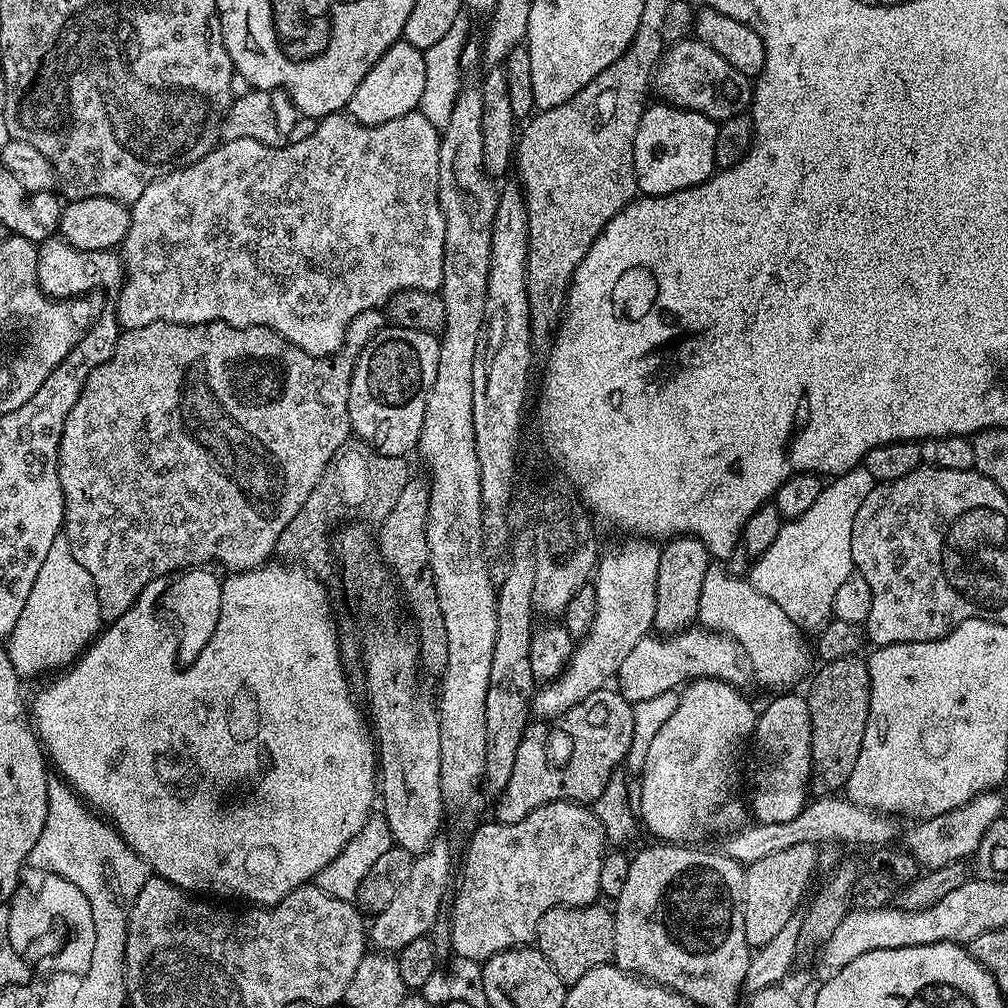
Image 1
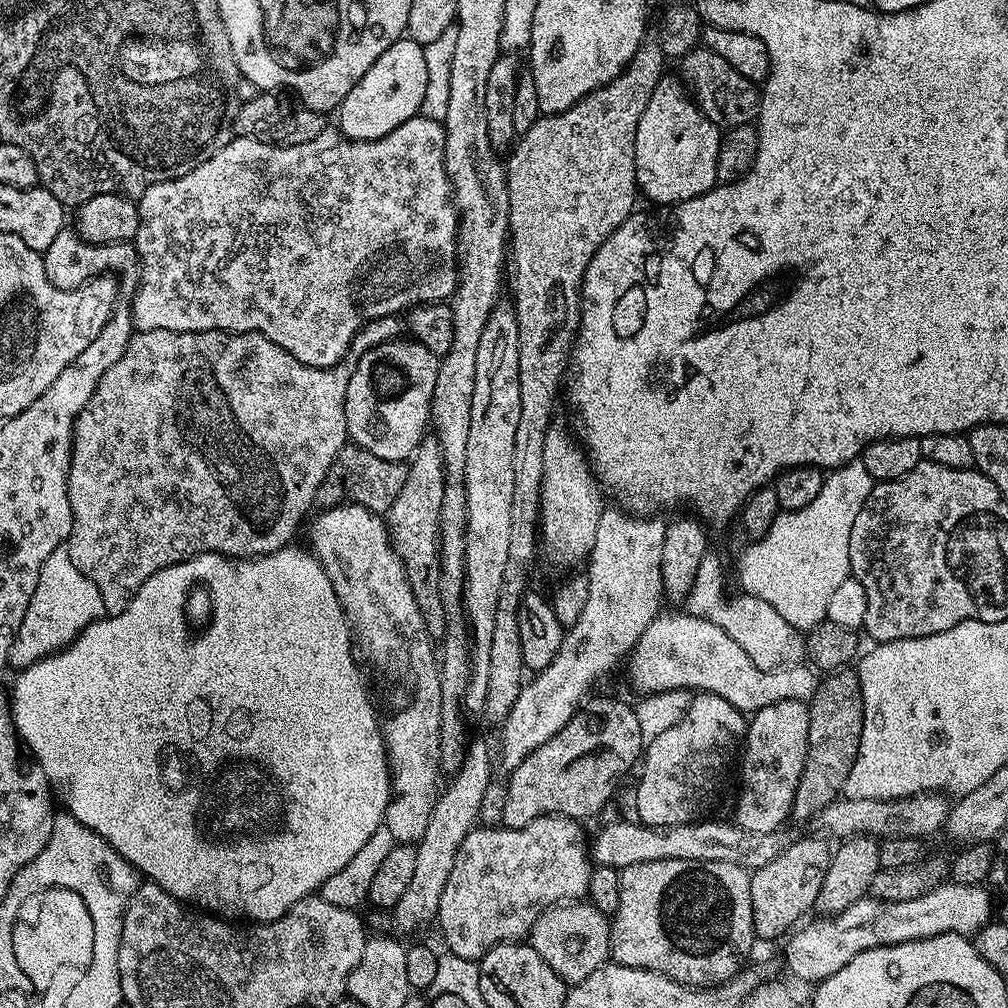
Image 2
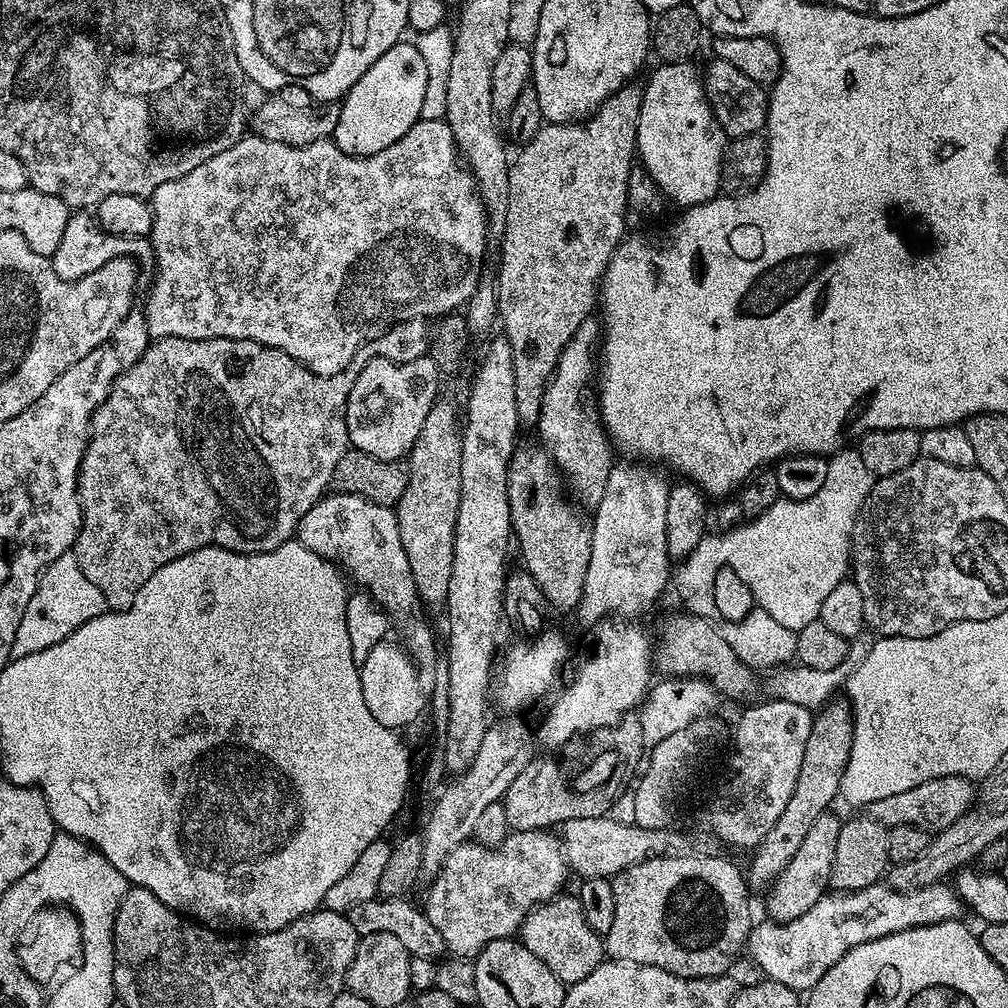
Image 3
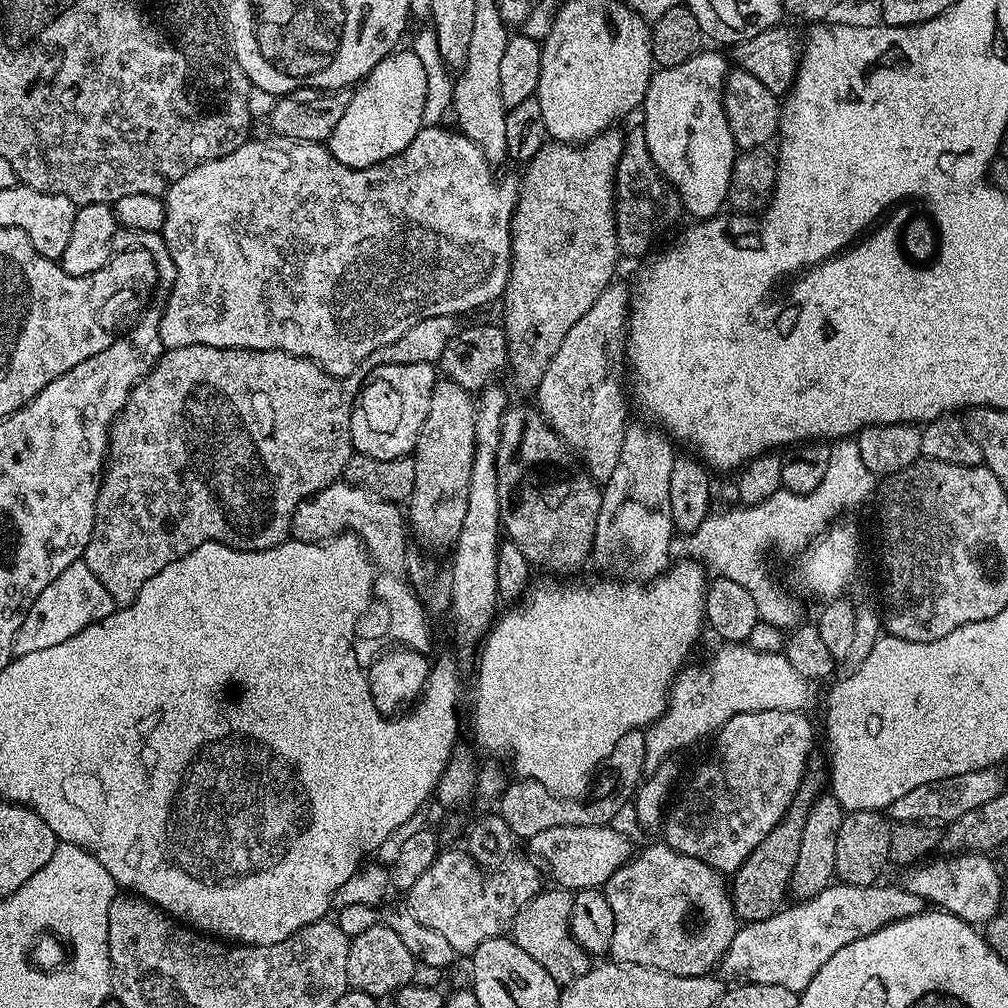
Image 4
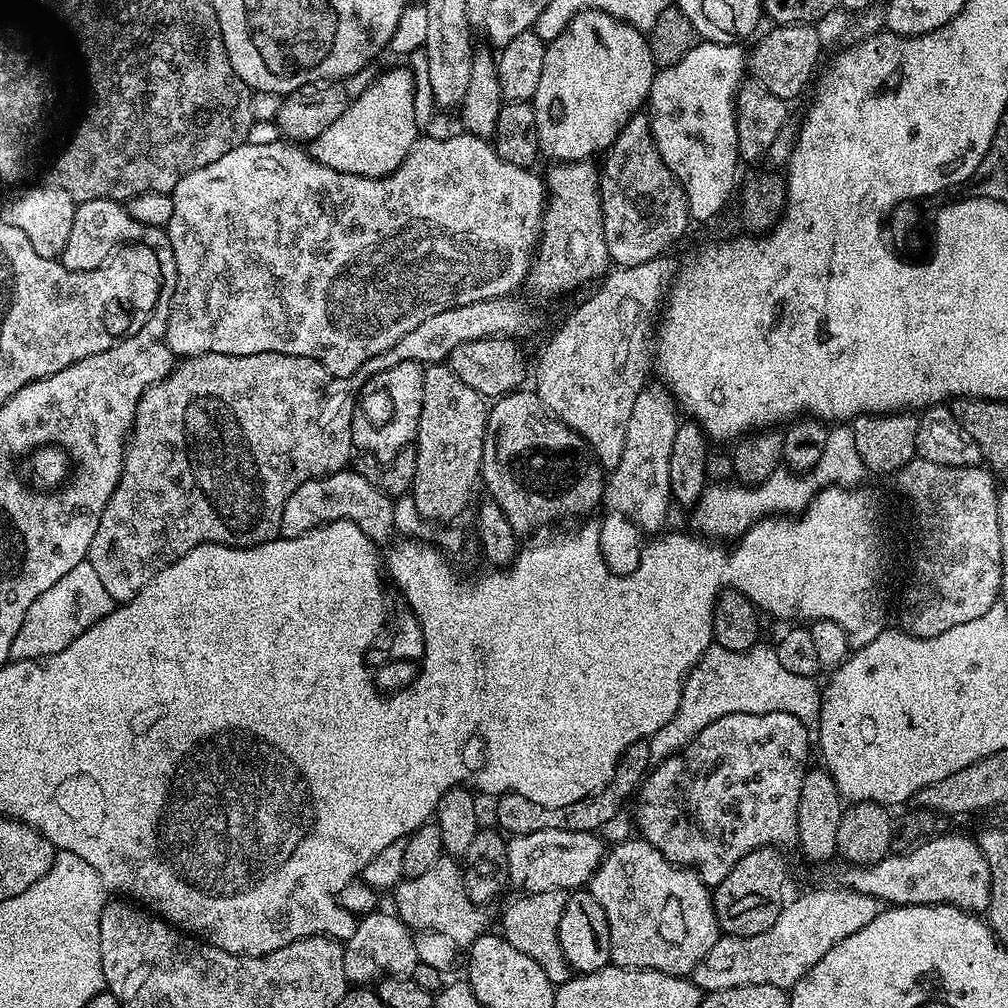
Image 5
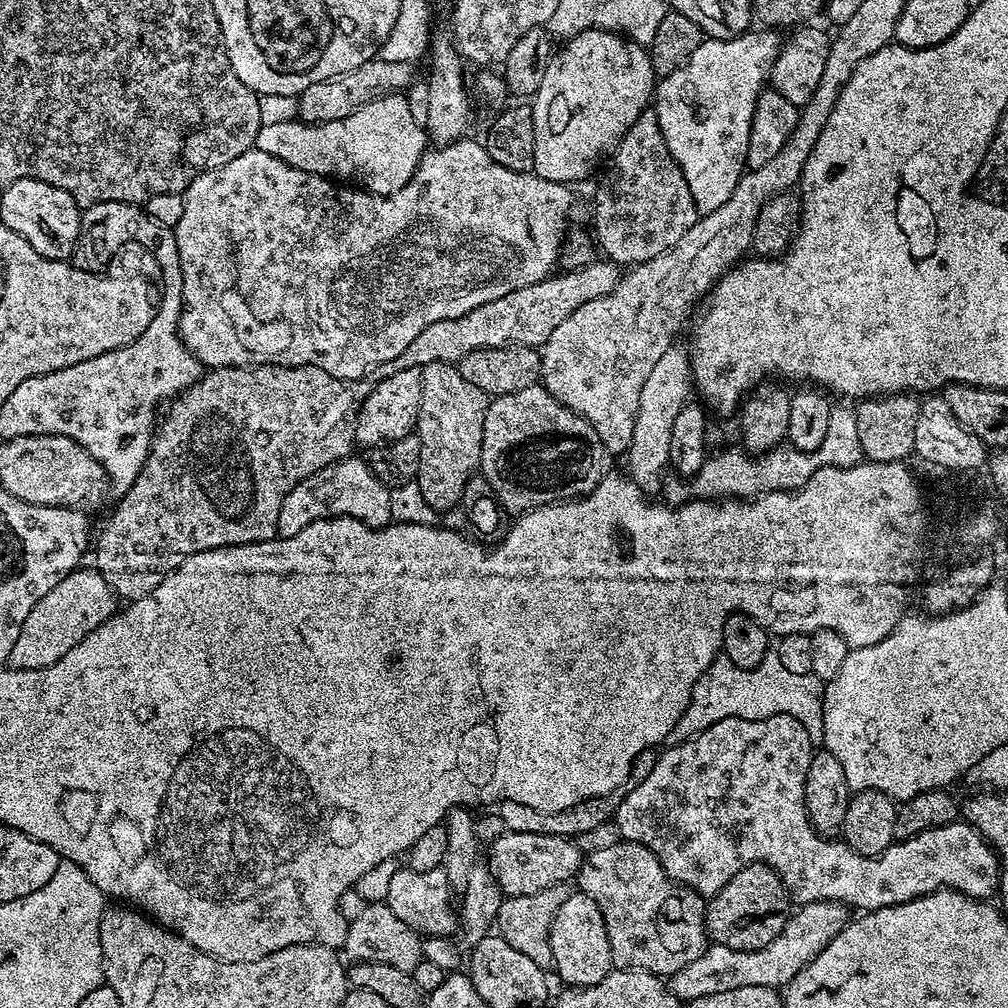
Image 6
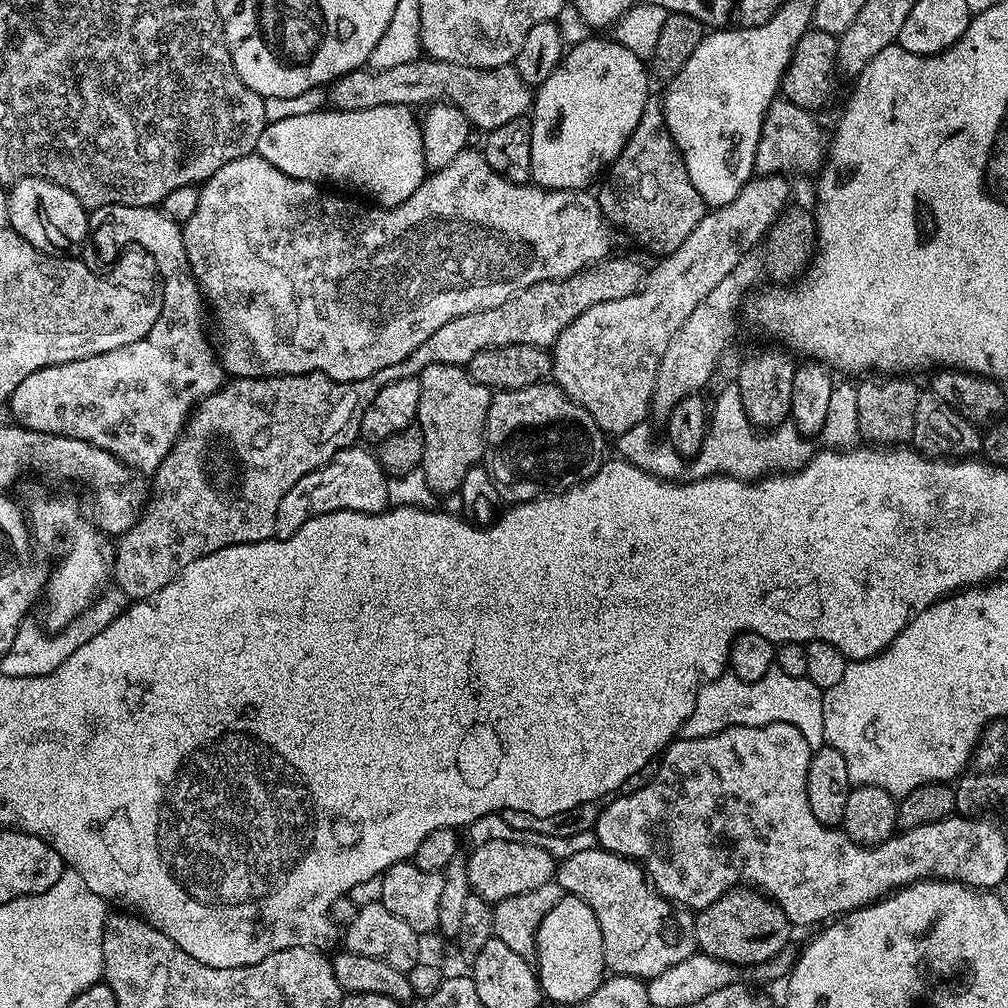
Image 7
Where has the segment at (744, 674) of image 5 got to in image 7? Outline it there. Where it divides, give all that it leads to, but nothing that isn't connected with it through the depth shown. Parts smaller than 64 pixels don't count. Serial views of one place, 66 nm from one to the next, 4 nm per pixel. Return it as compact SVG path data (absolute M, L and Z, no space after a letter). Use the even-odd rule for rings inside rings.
M773 670L767 672L762 678L758 678L758 682L742 682L737 676L721 674L715 680L701 684L698 698L694 702L694 710L690 710L690 718L682 722L678 736L682 740L706 738L734 726L766 726L774 722L786 722L790 726L798 726L802 738L806 738L806 742L815 750L825 747L826 744L824 739L826 721L822 719L823 701L824 692L818 686L814 686L814 682L810 682L807 676L791 676L782 674L779 670Z

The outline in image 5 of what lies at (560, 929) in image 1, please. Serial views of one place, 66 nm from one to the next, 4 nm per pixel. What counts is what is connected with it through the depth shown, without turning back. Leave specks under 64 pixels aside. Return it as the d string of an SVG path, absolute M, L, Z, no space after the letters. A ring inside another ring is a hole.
M542 890L520 894L513 904L505 906L504 917L500 920L499 931L504 940L510 942L514 950L522 950L526 958L534 958L534 962L538 962L538 966L546 970L546 978L550 978L553 986L565 984L574 975L558 942L558 924L562 922L562 910L566 910L568 898L569 893L565 890Z

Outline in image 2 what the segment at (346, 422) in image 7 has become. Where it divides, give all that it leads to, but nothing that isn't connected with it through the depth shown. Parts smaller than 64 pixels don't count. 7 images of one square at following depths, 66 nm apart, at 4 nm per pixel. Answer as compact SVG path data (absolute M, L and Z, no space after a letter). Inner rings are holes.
M399 315L372 320L352 339L352 345L344 358L332 368L306 366L298 362L294 354L290 354L285 348L270 342L270 338L257 332L136 332L126 348L126 354L122 354L122 358L118 358L118 362L114 362L114 366L110 366L106 374L102 374L94 394L90 394L90 402L86 402L86 406L78 414L72 431L72 457L68 471L72 529L66 547L70 558L74 558L74 566L78 566L78 570L82 570L82 574L86 574L86 578L90 578L94 586L98 586L105 613L109 616L122 614L122 610L126 610L142 582L150 578L150 574L158 574L158 570L174 566L192 556L203 552L221 552L224 556L233 558L255 558L285 547L291 541L288 539L295 534L296 527L303 522L308 507L315 502L316 495L325 487L332 463L337 463L340 452L349 443L344 403L350 378L354 378L354 370L358 370L362 354L386 343L387 340L403 337L405 332L405 325Z

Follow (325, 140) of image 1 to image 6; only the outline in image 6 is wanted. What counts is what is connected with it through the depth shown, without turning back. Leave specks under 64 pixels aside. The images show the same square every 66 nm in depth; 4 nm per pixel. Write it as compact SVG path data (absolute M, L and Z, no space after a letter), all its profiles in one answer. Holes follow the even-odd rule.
M461 138L454 141L453 144L447 144L445 148L433 147L431 150L425 151L423 158L418 162L418 166L410 178L410 182L406 182L406 186L402 186L402 190L398 190L389 196L375 196L373 192L366 192L359 186L345 186L335 179L319 176L306 170L298 170L294 166L282 162L282 158L278 158L274 154L266 154L262 150L255 148L255 146L249 148L247 152L238 154L238 158L234 158L214 170L203 172L198 178L194 178L194 182L190 182L190 186L185 188L182 193L184 197L182 218L178 218L174 229L176 245L178 246L178 262L180 263L180 278L178 281L178 287L180 287L178 299L182 305L180 309L180 337L184 345L199 358L201 365L208 370L213 368L251 368L254 364L281 364L282 366L313 364L316 368L326 370L326 374L330 374L339 380L361 380L374 366L382 366L382 362L390 362L394 358L398 358L398 354L402 354L402 350L406 350L406 346L410 346L410 342L414 342L414 338L418 338L418 334L422 334L422 330L426 330L426 326L434 326L434 322L442 322L446 318L458 318L462 314L474 310L474 306L494 302L494 298L502 298L502 294L510 294L510 290L530 286L534 282L553 275L560 258L562 245L566 239L566 229L569 227L567 224L568 215L572 212L573 189L566 184L550 182L546 178L537 176L533 171L515 172L514 170L506 170L506 166L498 166L498 162L494 162L494 158L490 158L490 154L484 149L483 143L479 139L468 139Z

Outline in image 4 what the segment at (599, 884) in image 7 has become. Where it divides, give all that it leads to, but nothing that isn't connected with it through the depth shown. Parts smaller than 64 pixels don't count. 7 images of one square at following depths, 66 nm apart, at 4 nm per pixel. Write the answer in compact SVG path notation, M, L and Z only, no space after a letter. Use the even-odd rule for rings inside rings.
M663 842L635 853L602 889L614 910L611 959L618 964L637 964L679 976L706 976L719 965L738 927L730 884L721 873L698 858L676 852Z

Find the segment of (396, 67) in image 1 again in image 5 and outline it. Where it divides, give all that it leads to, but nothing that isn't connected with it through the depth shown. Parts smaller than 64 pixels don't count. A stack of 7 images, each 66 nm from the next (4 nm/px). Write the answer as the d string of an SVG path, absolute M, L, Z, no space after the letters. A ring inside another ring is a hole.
M392 68L381 76L379 73L372 85L353 100L346 114L311 141L313 158L342 174L388 176L398 170L418 138L414 112L416 77L404 68Z

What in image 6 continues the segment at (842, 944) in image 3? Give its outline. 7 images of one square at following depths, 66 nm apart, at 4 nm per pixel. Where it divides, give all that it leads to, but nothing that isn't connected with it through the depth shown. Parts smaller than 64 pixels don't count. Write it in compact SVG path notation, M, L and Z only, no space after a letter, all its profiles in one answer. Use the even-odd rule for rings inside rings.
M810 902L799 905L789 915L786 926L770 946L760 950L730 950L730 946L709 943L690 966L682 966L670 978L670 987L680 1001L706 998L706 994L722 994L722 990L738 990L738 986L766 986L783 989L829 942L841 932L850 919L843 904Z

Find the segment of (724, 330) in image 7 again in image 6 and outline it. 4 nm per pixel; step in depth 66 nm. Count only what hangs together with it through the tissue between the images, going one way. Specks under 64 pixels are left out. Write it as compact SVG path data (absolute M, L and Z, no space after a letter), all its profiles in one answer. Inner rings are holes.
M680 342L673 343L672 347L658 358L654 370L646 377L642 385L642 395L638 398L638 414L634 418L634 438L630 438L630 446L626 453L628 469L626 475L642 489L645 494L656 494L660 488L660 479L664 476L664 468L669 467L670 433L674 427L676 415L682 406L689 403L693 395L692 362L690 352Z

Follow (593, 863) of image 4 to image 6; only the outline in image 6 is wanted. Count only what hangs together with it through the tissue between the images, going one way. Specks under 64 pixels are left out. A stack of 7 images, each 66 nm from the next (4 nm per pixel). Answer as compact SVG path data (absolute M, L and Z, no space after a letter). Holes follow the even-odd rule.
M501 831L501 836L492 844L487 863L496 884L504 896L538 894L546 886L568 884L579 873L582 853L567 836L550 834L522 834L521 832Z

